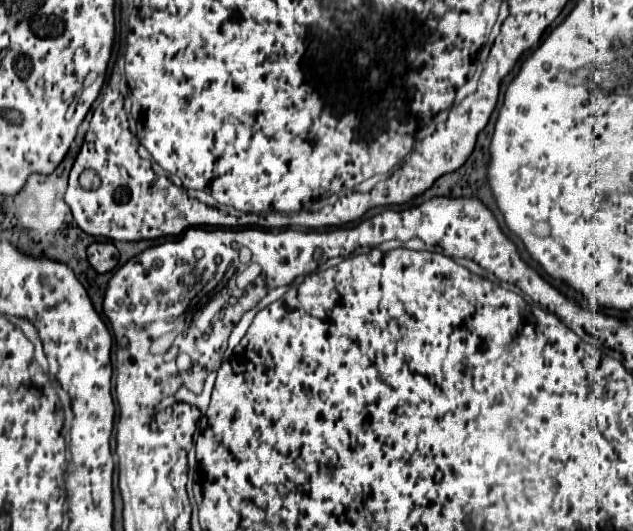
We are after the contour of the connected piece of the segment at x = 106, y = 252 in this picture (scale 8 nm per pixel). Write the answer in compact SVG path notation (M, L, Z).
M92 243L88 247L88 261L98 273L108 273L118 265L120 253L114 243Z

